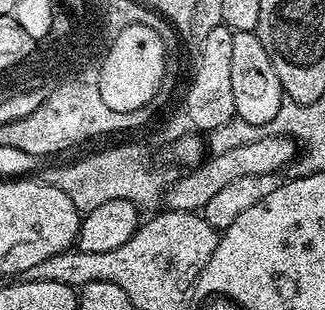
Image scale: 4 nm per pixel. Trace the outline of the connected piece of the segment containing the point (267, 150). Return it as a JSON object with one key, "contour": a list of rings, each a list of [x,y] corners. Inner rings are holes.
{"contour":[[[274,132],[261,136],[249,144],[238,145],[221,155],[211,154],[204,157],[198,164],[190,167],[188,174],[183,174],[174,179],[167,187],[165,193],[165,206],[168,210],[189,210],[202,212],[209,199],[220,190],[225,184],[238,180],[241,176],[253,176],[254,178],[266,179],[267,174],[275,174],[283,170],[287,165],[294,163],[297,158],[297,143],[295,139],[285,134]]]}

